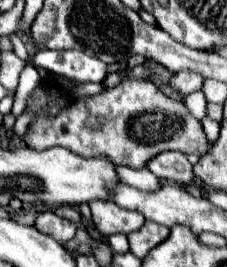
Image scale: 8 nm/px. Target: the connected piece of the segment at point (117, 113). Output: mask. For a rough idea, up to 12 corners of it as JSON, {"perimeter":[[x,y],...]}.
{"perimeter":[[151,80],[77,98],[25,132],[143,168],[209,150],[201,124]]}

